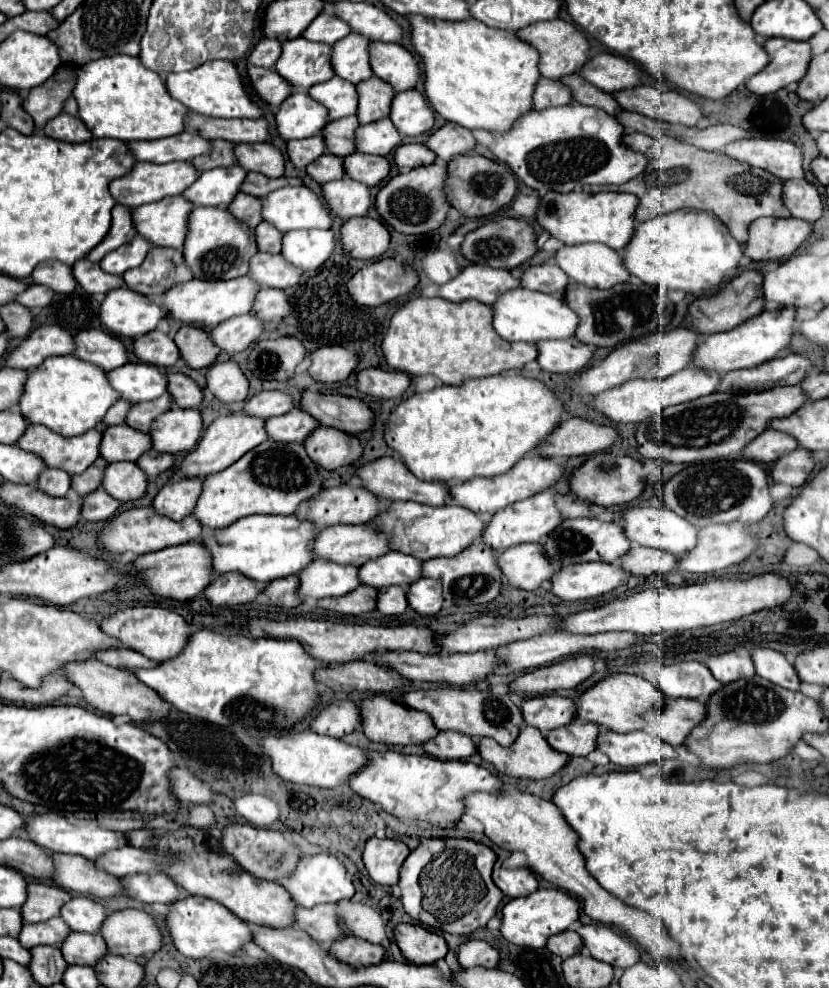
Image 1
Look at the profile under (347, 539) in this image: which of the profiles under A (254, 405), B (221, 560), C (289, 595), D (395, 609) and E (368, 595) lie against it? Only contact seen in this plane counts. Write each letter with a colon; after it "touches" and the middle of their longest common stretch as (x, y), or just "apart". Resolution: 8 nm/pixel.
A: apart
B: touches (312, 544)
C: apart
D: apart
E: apart

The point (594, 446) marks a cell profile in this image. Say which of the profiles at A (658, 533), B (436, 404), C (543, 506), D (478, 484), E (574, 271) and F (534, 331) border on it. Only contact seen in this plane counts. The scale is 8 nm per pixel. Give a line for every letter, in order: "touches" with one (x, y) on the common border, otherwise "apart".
A: apart
B: touches (548, 434)
C: apart
D: touches (547, 456)
E: apart
F: apart

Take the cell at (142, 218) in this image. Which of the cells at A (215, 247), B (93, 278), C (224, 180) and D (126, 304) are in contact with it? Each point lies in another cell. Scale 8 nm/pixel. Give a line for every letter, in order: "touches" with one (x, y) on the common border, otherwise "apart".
A: touches (187, 228)
B: apart
C: touches (187, 200)
D: apart

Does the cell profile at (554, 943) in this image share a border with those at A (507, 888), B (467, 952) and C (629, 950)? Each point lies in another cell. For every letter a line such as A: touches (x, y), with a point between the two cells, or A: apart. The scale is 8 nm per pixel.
A: apart
B: apart
C: touches (579, 936)

